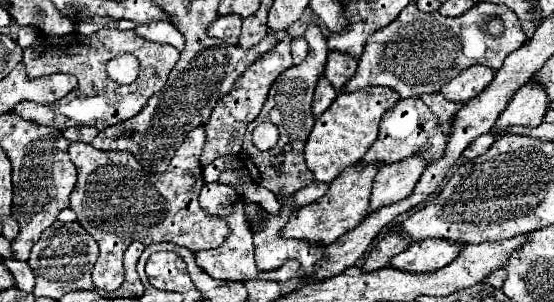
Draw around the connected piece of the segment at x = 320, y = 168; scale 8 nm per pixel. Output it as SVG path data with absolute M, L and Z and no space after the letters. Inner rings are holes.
M369 86L357 92L341 92L329 110L315 120L315 126L305 144L305 162L317 182L333 182L347 166L363 160L365 152L379 136L379 122L387 110L395 106L399 94L391 88Z

